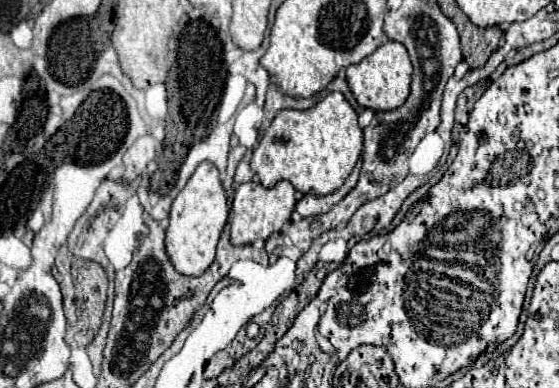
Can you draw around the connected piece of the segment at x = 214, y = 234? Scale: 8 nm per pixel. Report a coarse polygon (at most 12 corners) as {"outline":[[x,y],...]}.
{"outline":[[204,161],[170,209],[166,251],[202,275],[228,219],[216,165]]}

